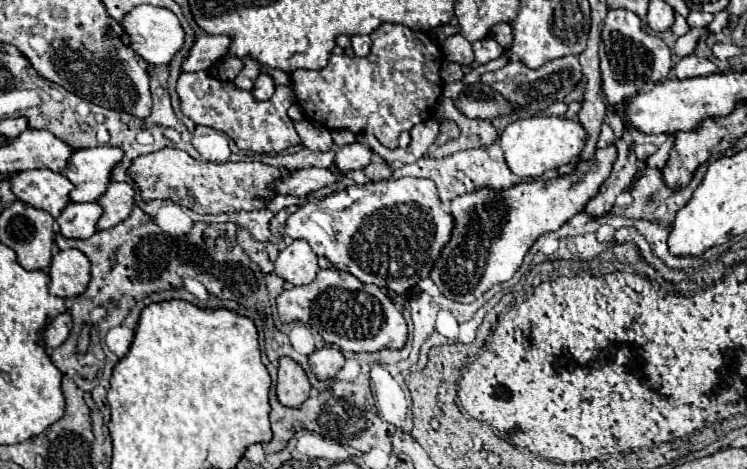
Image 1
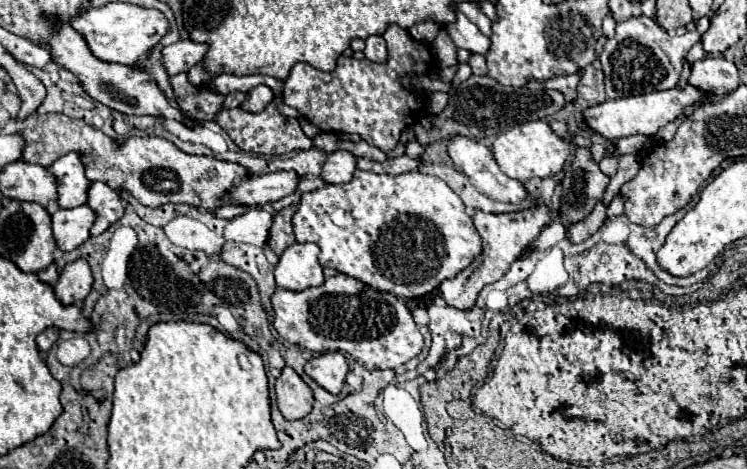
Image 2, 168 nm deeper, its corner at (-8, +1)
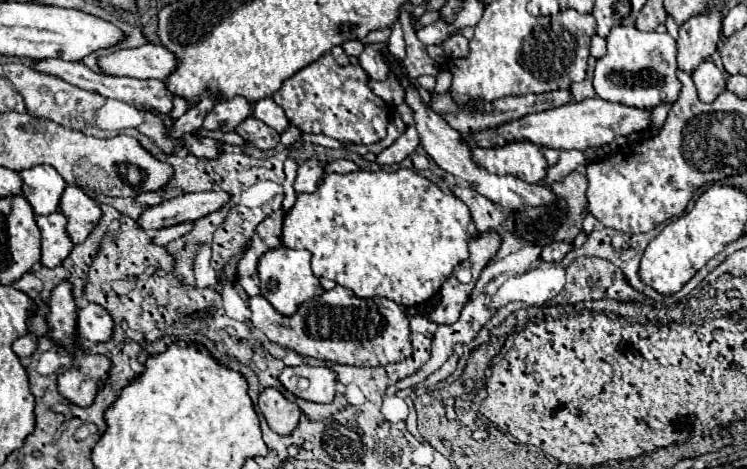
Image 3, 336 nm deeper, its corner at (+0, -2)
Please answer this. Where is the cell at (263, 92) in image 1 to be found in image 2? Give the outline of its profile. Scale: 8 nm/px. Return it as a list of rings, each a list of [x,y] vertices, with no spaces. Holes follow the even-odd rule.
[[[258,85],[258,87],[254,87],[254,89],[248,93],[248,97],[242,101],[242,107],[248,109],[250,113],[258,113],[258,111],[262,111],[272,99],[274,99],[272,89],[270,89],[268,85]]]

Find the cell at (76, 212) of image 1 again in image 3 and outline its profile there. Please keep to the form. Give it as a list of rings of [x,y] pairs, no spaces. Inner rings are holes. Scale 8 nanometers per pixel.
[[[54,212],[48,216],[36,216],[36,224],[42,234],[40,264],[46,268],[56,268],[74,246],[66,232],[66,218],[60,212]]]

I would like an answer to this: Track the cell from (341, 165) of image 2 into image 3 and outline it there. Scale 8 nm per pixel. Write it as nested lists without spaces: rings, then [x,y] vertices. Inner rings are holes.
[[[306,160],[300,168],[298,168],[298,174],[296,174],[296,180],[294,180],[294,190],[296,194],[300,192],[314,192],[318,188],[318,182],[324,174],[324,166],[318,162],[318,160]]]

